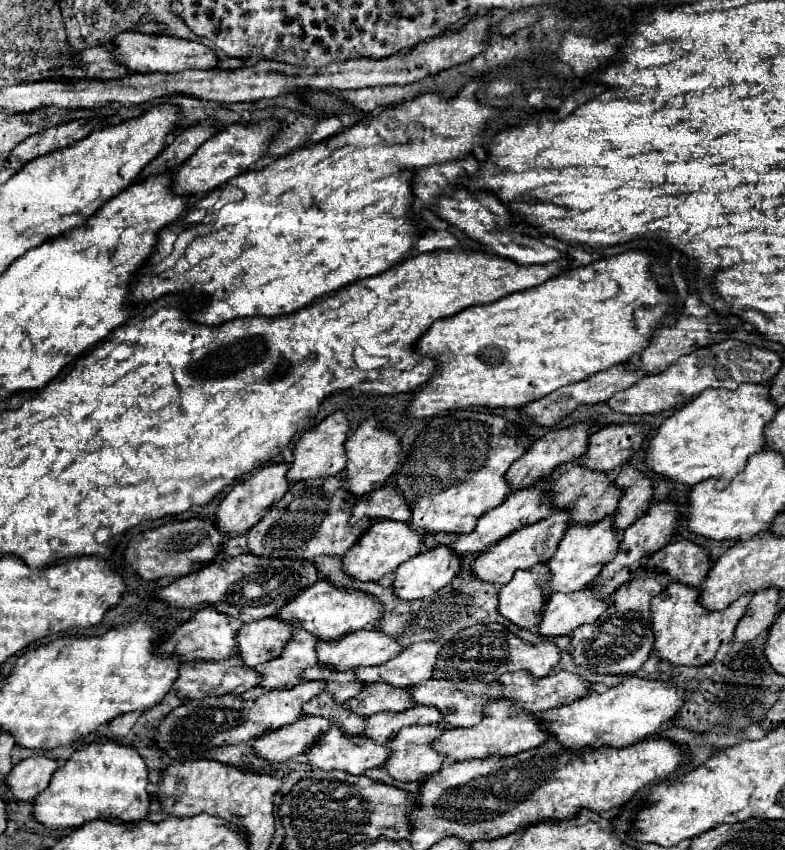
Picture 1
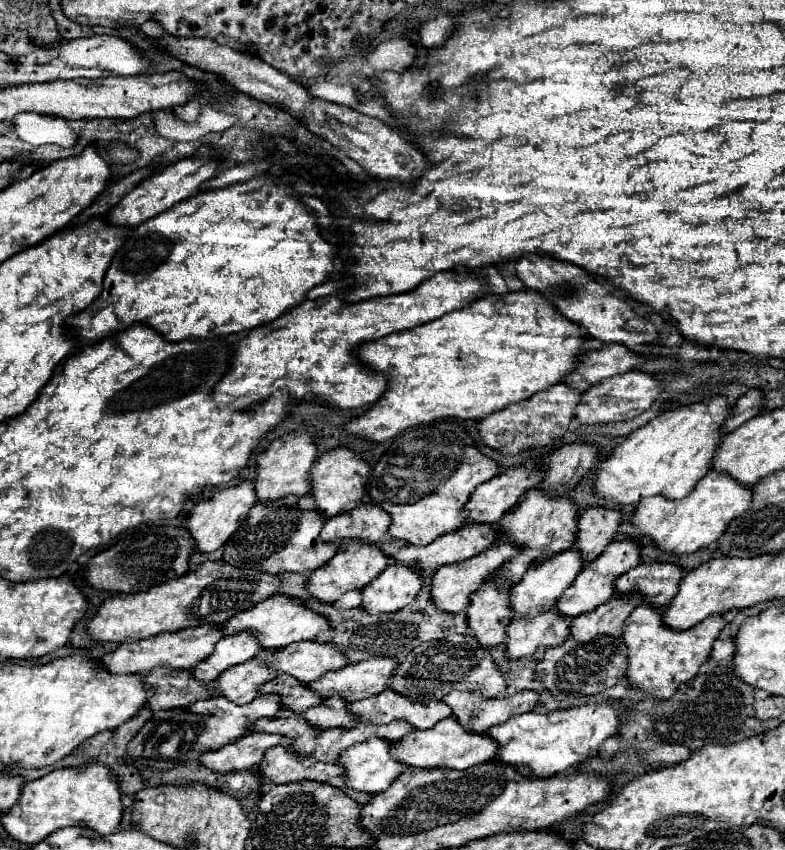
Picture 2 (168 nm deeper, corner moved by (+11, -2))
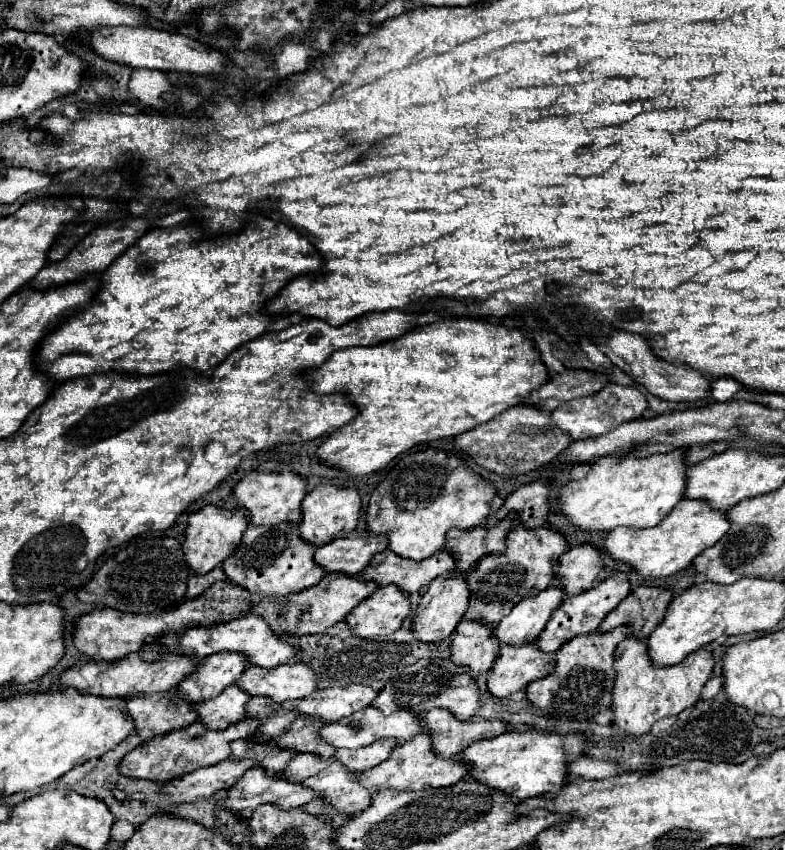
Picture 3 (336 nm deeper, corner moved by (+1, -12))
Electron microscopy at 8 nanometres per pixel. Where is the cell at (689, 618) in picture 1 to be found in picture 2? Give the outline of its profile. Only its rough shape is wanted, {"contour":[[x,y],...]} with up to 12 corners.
{"contour":[[639,605],[625,621],[627,681],[671,699],[707,661],[721,615],[687,631]]}

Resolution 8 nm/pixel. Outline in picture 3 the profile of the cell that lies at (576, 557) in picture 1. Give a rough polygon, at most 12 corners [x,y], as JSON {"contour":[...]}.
{"contour":[[567,593],[527,597],[495,627],[501,643],[535,641]]}

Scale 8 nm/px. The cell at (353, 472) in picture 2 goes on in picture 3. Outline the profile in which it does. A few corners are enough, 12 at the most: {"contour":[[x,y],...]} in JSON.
{"contour":[[319,485],[299,535],[321,547],[355,531],[361,493]]}

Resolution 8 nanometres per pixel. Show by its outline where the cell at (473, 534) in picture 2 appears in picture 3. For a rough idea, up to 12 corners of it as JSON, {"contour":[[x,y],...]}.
{"contour":[[385,549],[363,579],[417,593],[451,571],[451,553],[407,561]]}

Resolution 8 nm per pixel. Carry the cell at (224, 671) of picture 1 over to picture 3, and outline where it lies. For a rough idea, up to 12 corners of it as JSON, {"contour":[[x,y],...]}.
{"contour":[[135,695],[127,711],[143,741],[191,723],[193,703]]}

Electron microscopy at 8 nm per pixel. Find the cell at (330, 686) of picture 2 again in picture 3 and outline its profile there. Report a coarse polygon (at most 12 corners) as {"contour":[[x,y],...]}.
{"contour":[[371,685],[317,689],[285,701],[301,715],[335,723],[369,707]]}

